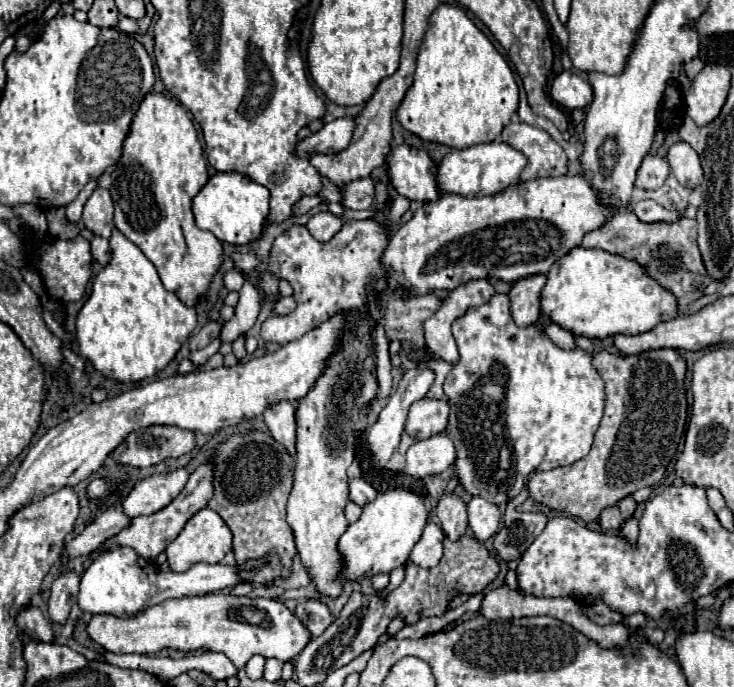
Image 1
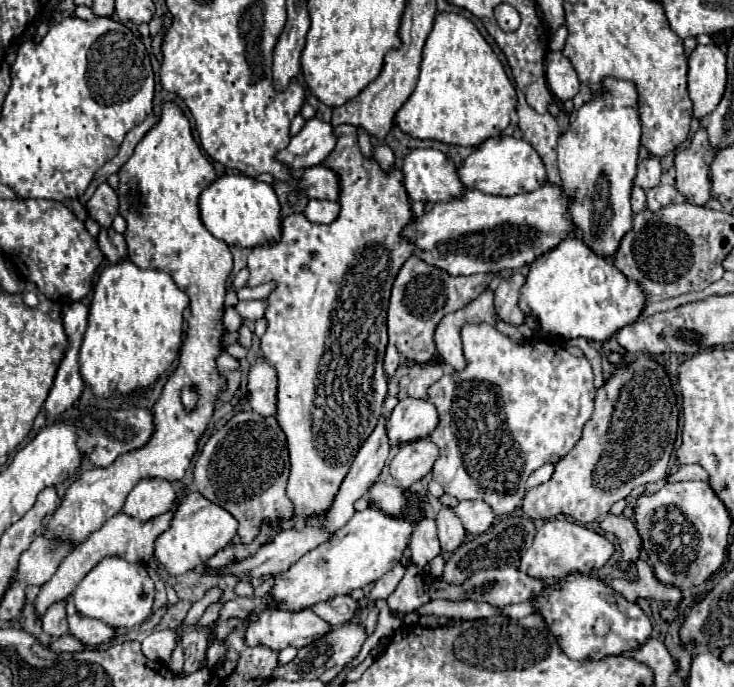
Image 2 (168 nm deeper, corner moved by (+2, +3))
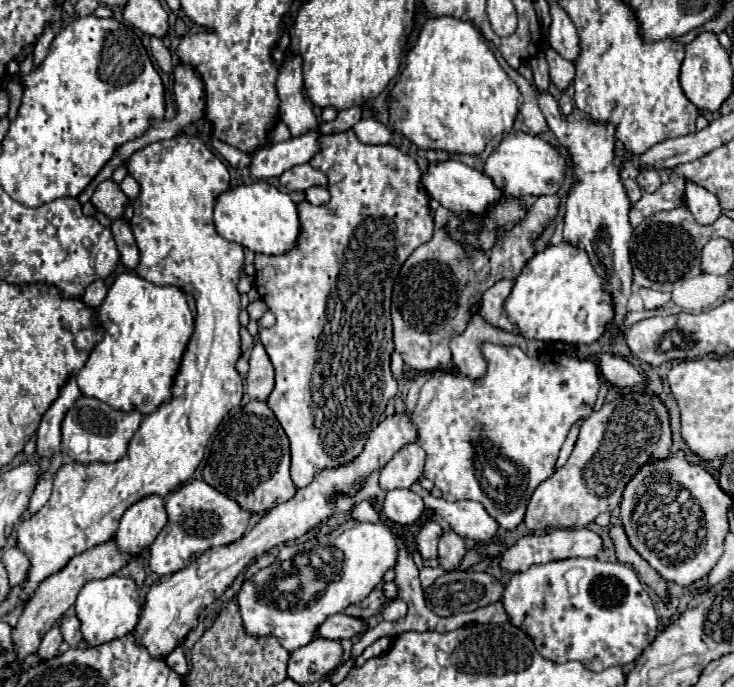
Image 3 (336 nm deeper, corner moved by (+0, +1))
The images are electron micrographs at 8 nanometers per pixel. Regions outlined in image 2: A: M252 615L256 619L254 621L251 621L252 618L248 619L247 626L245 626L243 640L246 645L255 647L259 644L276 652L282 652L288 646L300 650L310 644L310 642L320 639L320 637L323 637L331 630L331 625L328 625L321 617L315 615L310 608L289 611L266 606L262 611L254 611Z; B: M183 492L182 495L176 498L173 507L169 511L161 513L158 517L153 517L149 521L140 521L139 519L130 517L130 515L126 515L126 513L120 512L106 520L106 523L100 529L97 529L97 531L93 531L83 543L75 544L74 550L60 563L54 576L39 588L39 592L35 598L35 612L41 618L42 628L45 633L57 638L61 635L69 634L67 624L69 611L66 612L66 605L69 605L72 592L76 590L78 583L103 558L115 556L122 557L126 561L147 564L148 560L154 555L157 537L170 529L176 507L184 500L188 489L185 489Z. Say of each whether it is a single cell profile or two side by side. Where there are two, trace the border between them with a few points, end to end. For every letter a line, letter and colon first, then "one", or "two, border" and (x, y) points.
A: one
B: two, border (68, 601), (66, 599), (57, 600), (40, 617)

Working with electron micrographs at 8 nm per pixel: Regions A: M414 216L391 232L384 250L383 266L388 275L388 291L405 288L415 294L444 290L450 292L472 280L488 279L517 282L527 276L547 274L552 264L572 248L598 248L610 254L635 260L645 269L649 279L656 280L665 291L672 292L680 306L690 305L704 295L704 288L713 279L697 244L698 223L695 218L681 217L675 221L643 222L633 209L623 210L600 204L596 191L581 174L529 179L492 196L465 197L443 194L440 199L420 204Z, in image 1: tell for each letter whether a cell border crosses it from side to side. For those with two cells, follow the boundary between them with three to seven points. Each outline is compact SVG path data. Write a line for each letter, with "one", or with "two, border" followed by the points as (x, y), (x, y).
A: two, border (620, 210), (596, 229), (588, 231), (581, 239), (580, 245)

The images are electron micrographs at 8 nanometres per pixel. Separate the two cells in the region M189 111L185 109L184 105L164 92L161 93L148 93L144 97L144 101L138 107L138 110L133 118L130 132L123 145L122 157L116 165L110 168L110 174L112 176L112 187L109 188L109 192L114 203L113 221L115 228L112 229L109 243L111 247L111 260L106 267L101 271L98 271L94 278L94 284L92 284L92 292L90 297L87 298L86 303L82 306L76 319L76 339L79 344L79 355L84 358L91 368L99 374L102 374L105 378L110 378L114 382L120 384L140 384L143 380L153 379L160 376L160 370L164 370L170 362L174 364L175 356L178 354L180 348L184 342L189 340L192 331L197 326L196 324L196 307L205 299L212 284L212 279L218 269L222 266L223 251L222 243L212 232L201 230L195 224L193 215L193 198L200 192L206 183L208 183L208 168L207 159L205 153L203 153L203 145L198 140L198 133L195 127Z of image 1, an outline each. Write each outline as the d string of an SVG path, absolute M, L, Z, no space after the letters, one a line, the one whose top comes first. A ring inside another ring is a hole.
M164 92L148 93L133 118L122 157L109 170L115 228L156 266L164 288L189 307L197 307L205 299L223 261L223 242L198 228L193 215L193 198L209 179L195 125L178 99Z
M118 228L112 229L109 238L111 260L106 267L98 271L92 284L92 292L82 306L76 319L76 339L79 344L79 355L91 368L105 378L120 384L140 384L143 380L160 376L170 362L174 364L184 342L189 340L196 324L196 307L189 307L164 288L156 266L144 256L142 250L130 242Z

